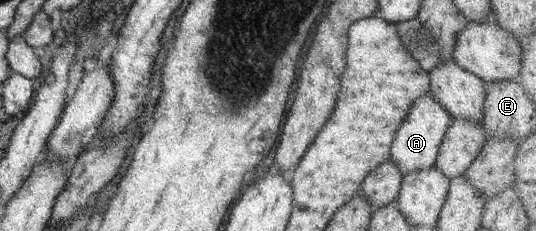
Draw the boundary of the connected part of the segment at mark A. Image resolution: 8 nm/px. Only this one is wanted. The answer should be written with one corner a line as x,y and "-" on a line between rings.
430,92
418,97
405,121
398,128
394,143
391,146
390,159
400,168
402,175
416,170
431,168
438,158
439,148
453,118
450,113
435,101

